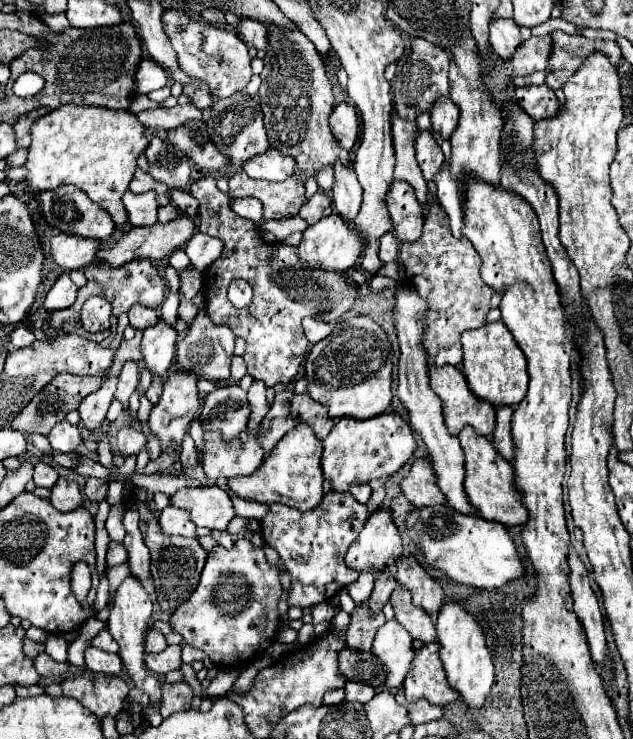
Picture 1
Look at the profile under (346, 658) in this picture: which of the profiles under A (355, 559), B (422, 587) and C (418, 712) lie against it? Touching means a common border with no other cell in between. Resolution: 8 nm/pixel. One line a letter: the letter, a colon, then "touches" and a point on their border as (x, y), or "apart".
A: apart
B: apart
C: apart

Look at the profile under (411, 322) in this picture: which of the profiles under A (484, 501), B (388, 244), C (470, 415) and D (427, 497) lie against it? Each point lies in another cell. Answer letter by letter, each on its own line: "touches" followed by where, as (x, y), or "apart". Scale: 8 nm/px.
A: touches (464, 476)
B: apart
C: touches (441, 403)
D: touches (435, 480)

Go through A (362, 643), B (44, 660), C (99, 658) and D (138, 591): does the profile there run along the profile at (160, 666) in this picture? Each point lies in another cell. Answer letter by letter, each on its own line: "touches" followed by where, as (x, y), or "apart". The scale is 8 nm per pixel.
A: apart
B: apart
C: apart
D: touches (147, 667)

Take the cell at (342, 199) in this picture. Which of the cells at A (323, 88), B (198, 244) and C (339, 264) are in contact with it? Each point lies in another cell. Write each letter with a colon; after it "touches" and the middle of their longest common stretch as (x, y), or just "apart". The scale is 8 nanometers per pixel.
A: touches (341, 164)
B: apart
C: touches (342, 218)

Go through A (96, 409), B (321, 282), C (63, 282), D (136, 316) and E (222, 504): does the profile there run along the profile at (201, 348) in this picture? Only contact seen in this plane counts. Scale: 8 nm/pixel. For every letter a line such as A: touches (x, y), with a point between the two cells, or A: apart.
A: apart
B: touches (219, 324)
C: apart
D: apart
E: apart

